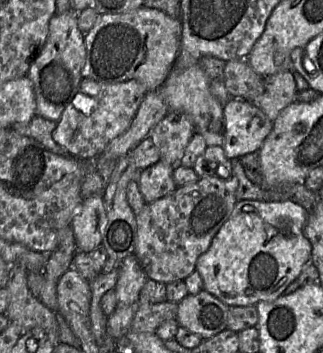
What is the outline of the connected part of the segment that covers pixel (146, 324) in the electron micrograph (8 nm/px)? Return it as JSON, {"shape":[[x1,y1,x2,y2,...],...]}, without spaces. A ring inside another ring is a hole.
{"shape":[[169,301,157,304,142,304,137,310,130,325,130,331,135,333,155,333,165,321,177,320,178,305]]}

